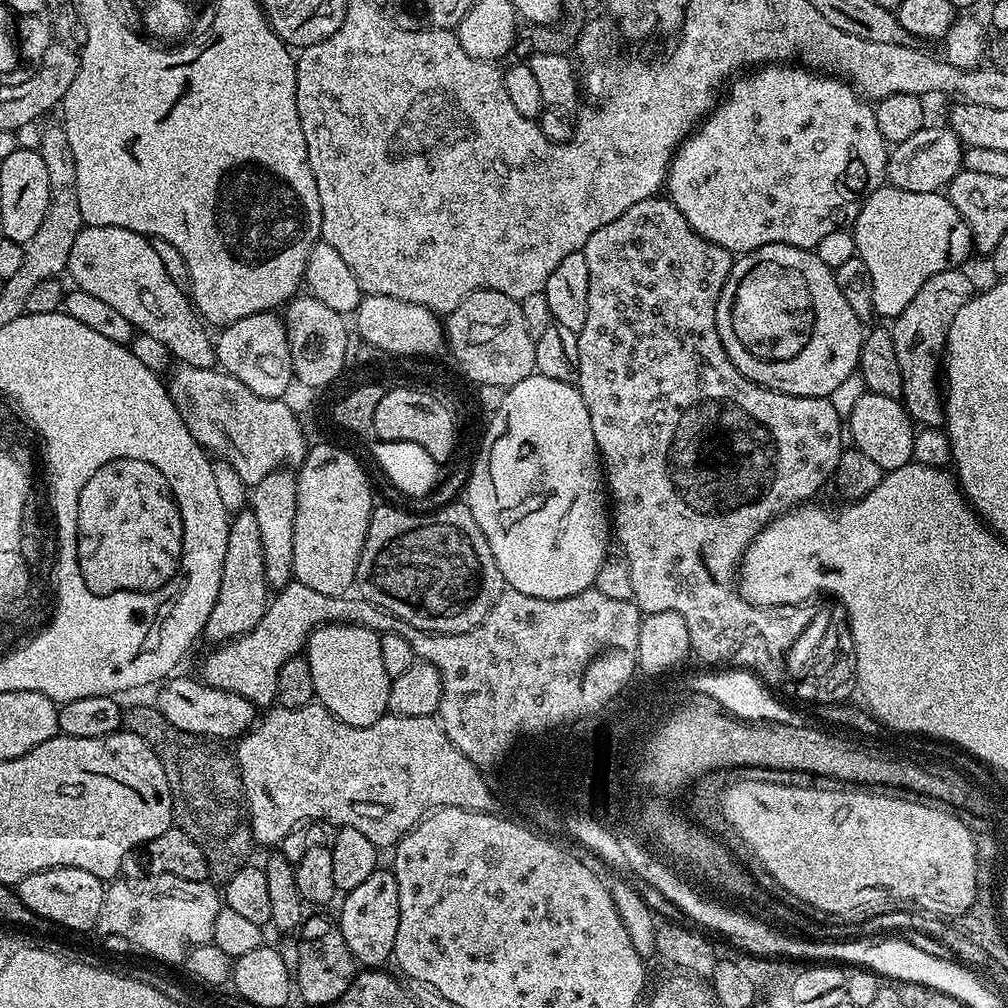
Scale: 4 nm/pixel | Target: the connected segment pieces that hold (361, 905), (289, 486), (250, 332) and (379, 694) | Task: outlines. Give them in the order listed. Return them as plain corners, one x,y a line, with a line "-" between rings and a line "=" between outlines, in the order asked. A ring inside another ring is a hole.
377,866
374,874
366,878
354,890
350,890
343,897
344,905
340,908
338,923
342,936
346,938
346,946
350,946
350,954
355,958
357,965
368,970
376,970
393,959
394,938
398,934
398,918
400,917
400,903
398,902
398,882
391,867
=
277,470
266,474
262,482
251,485
246,496
247,507
258,522
262,537
262,558
269,589
279,590
293,579
292,559
294,558
294,514
296,513
296,475
290,470
=
275,311
259,312
223,325
219,332
220,337
217,335
214,340
216,364
238,378
246,390
254,390
262,398
281,399
283,392
294,384
288,330
283,319
=
321,624
306,645
315,699
344,724
365,728
388,712
390,678
382,663
381,633
361,624

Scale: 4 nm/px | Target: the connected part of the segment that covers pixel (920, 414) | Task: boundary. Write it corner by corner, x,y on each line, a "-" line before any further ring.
951,271
939,272
925,282
920,287
918,294
914,294
914,298
910,298
910,306
906,306
906,310
902,310
900,316
895,317
894,323
891,325
890,331
894,338
894,354
898,354
898,362
902,366
902,382
904,383
904,394
902,403
908,409
908,415
913,421
920,426
936,426
942,420
942,384
936,381
936,375
942,372
942,353
948,342
948,327
954,318
954,314
958,314
958,310
974,295
974,287
972,288
972,280
968,276
952,276

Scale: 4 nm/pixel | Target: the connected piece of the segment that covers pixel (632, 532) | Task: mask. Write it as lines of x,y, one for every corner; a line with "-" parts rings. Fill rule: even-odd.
653,198
630,206
630,210
622,214
622,218
614,218
614,222
590,234
583,254
590,270
590,298
586,298
586,326
582,326
578,334
576,375
582,402
586,402
586,410
590,410
590,427
594,429
594,442
596,449
600,451
606,488
610,493
610,520
614,525
614,540
622,546
622,550
626,550
626,558
630,561
630,586
634,586
632,600
644,614
664,610
682,614
686,630
690,630
690,646
694,656
705,660
708,666
716,666
716,656
727,661
729,656
724,648
729,648
733,653
752,622
753,605
741,598
738,587
740,559
744,557
744,551
750,546
752,539
775,516
780,516
798,504
811,501
815,497
812,495
827,480
829,483
835,477
840,454
846,444
842,412
840,416
839,410
831,404
833,401
826,396
795,396
763,388
761,384
746,378
740,373
738,366
730,362
718,334
716,311
722,286
726,286
726,278
734,263
733,253
699,236
690,222
682,218
678,206
674,206
671,200

